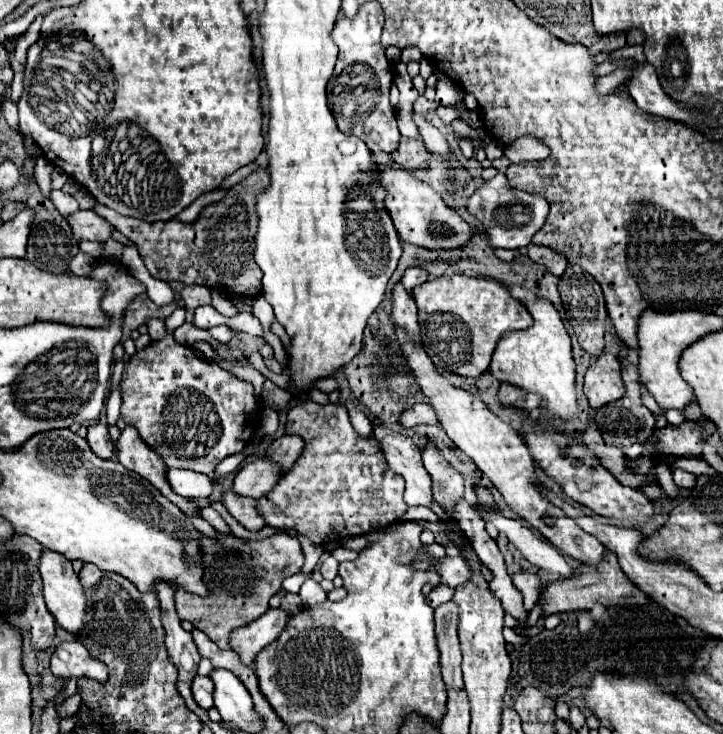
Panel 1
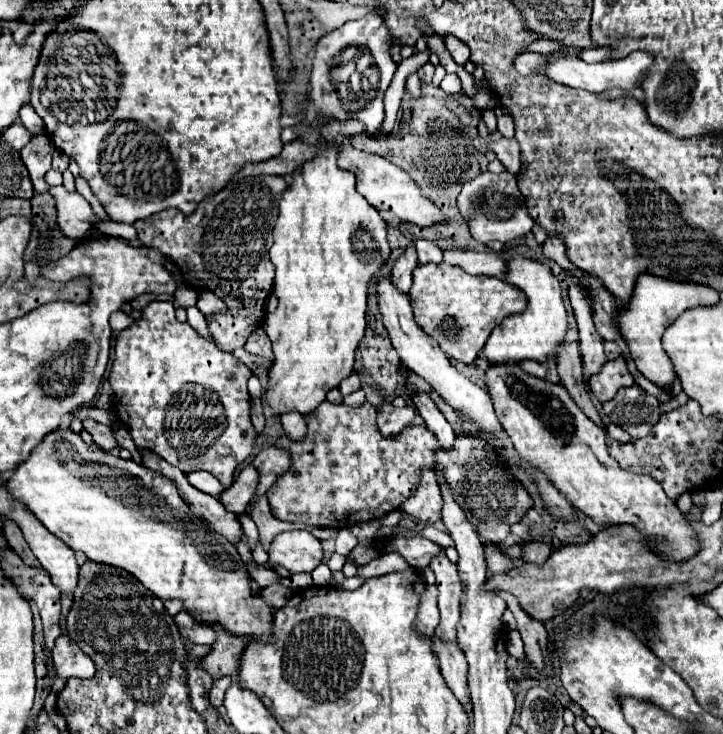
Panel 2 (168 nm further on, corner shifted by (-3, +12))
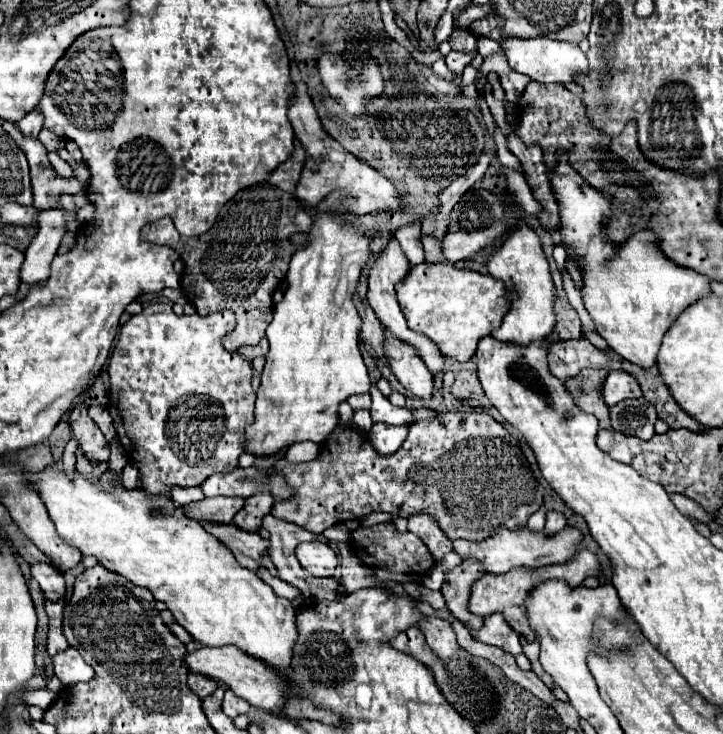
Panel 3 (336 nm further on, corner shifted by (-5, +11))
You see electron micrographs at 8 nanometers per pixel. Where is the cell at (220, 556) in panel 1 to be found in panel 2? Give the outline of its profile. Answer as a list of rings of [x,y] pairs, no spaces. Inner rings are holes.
[[[306,530],[282,532],[274,538],[270,550],[270,564],[280,564],[290,568],[290,572],[312,572],[320,566],[324,558],[324,550],[318,538],[314,538]]]

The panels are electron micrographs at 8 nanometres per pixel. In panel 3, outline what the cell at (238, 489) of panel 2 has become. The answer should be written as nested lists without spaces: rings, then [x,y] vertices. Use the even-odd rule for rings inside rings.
[[[214,497],[202,499],[198,503],[186,505],[186,515],[196,521],[214,521],[214,523],[230,523],[238,509],[244,505],[244,497]]]

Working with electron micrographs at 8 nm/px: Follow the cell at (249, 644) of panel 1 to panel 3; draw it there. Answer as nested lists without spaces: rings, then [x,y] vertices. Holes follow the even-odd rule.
[[[190,673],[190,675],[188,675],[188,685],[190,685],[190,689],[192,689],[200,699],[204,699],[204,697],[208,697],[210,693],[214,693],[214,689],[218,687],[218,681],[216,681],[216,679],[210,679],[210,677],[206,677],[206,675],[200,675],[200,673]]]

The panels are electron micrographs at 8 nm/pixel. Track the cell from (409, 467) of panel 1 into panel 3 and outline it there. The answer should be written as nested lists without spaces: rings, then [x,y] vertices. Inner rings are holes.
[[[426,513],[412,515],[408,519],[408,531],[416,533],[426,543],[426,547],[430,549],[436,561],[442,561],[452,551],[452,541],[444,535],[434,515],[426,515]]]

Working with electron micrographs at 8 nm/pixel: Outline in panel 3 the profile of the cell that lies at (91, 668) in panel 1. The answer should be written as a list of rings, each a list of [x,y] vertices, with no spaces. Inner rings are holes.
[[[72,647],[60,651],[54,657],[54,673],[62,681],[62,685],[76,685],[80,681],[94,679],[94,669]]]

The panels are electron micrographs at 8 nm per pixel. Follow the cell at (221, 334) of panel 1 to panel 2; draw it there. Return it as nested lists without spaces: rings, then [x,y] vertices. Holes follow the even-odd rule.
[[[248,176],[208,198],[192,216],[170,208],[134,224],[138,240],[144,246],[158,248],[178,266],[184,286],[208,290],[226,304],[226,312],[206,316],[212,340],[220,350],[232,352],[242,348],[248,336],[264,322],[266,298],[272,292],[276,270],[270,262],[268,248],[284,188],[288,188],[288,182],[282,176]],[[246,300],[256,300],[258,308],[246,308]]]

